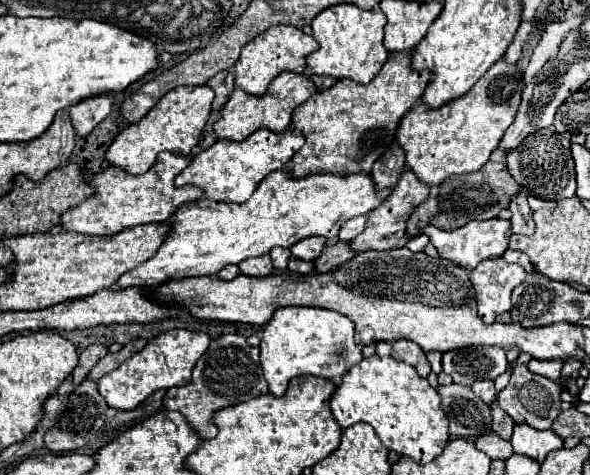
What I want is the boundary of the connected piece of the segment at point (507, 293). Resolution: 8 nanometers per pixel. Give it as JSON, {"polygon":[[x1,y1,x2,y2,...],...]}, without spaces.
{"polygon":[[487,259,469,273,469,279,477,295,481,321,493,323,497,315,511,309,511,293,525,281,525,269,503,259]]}

